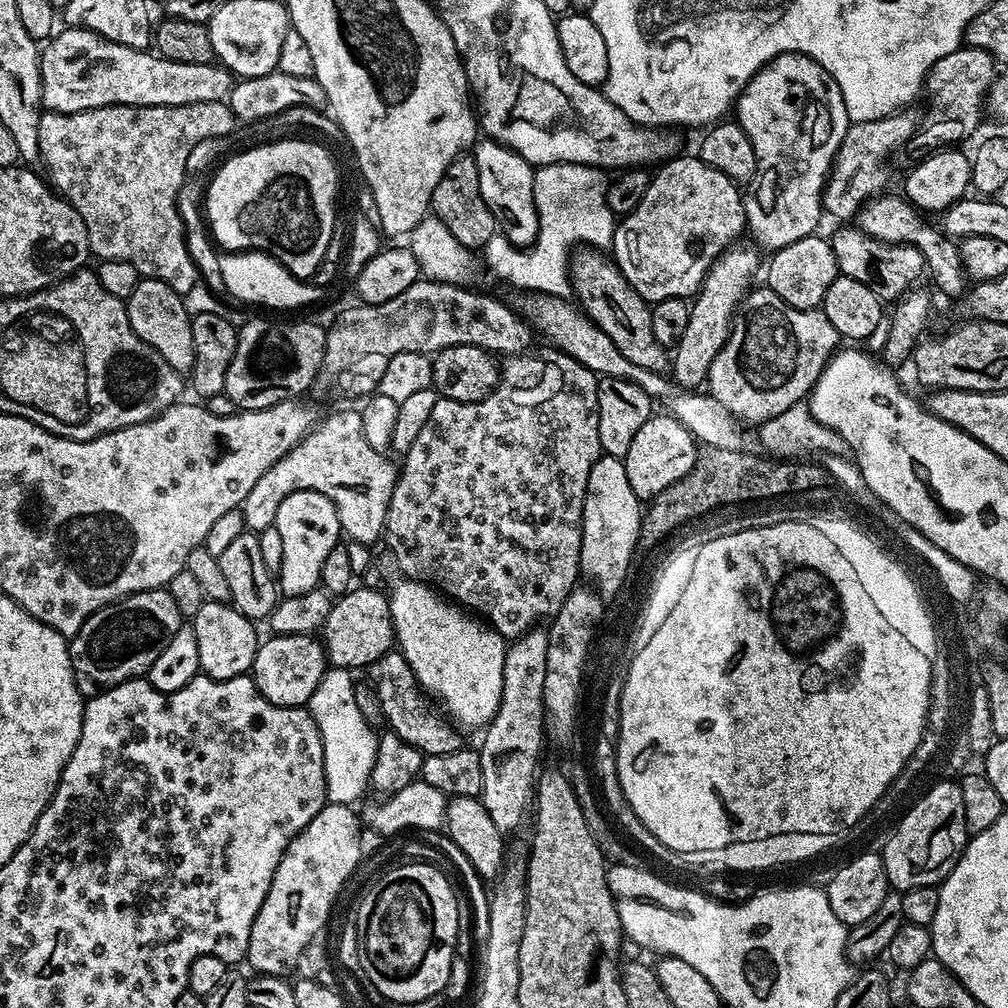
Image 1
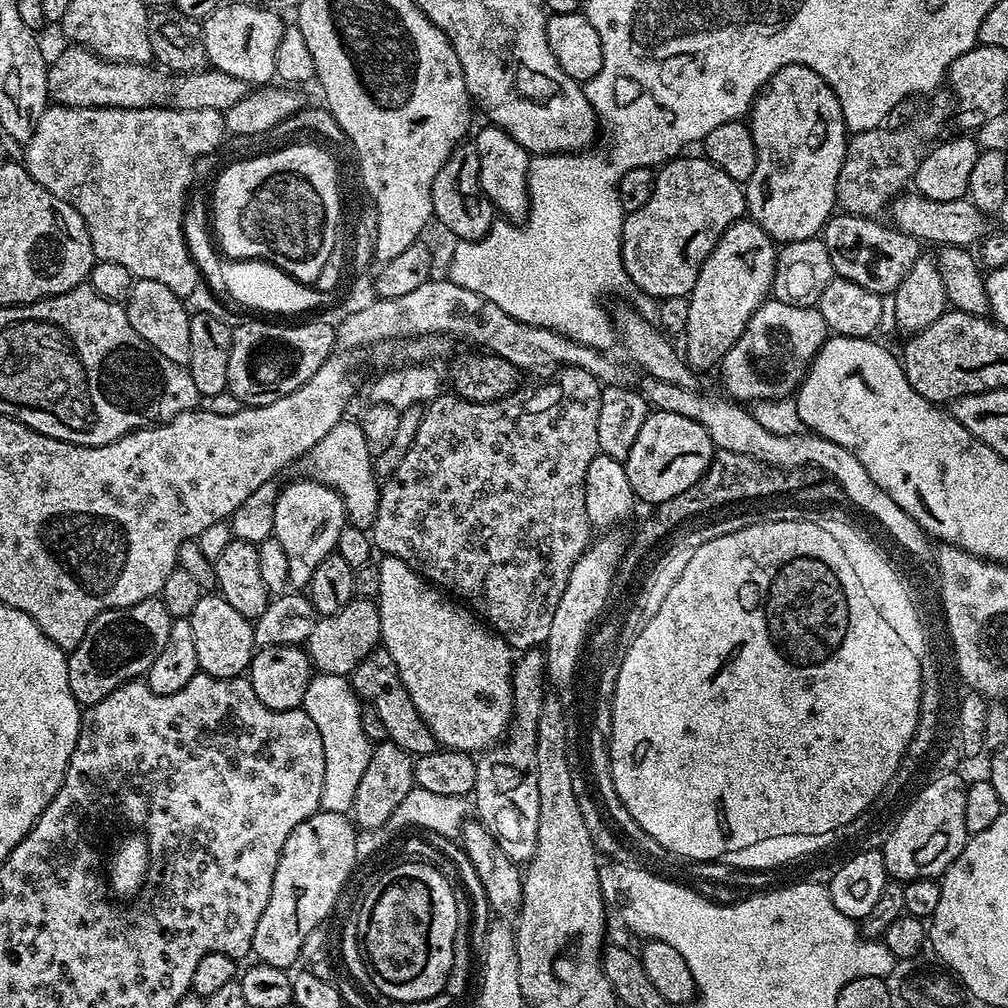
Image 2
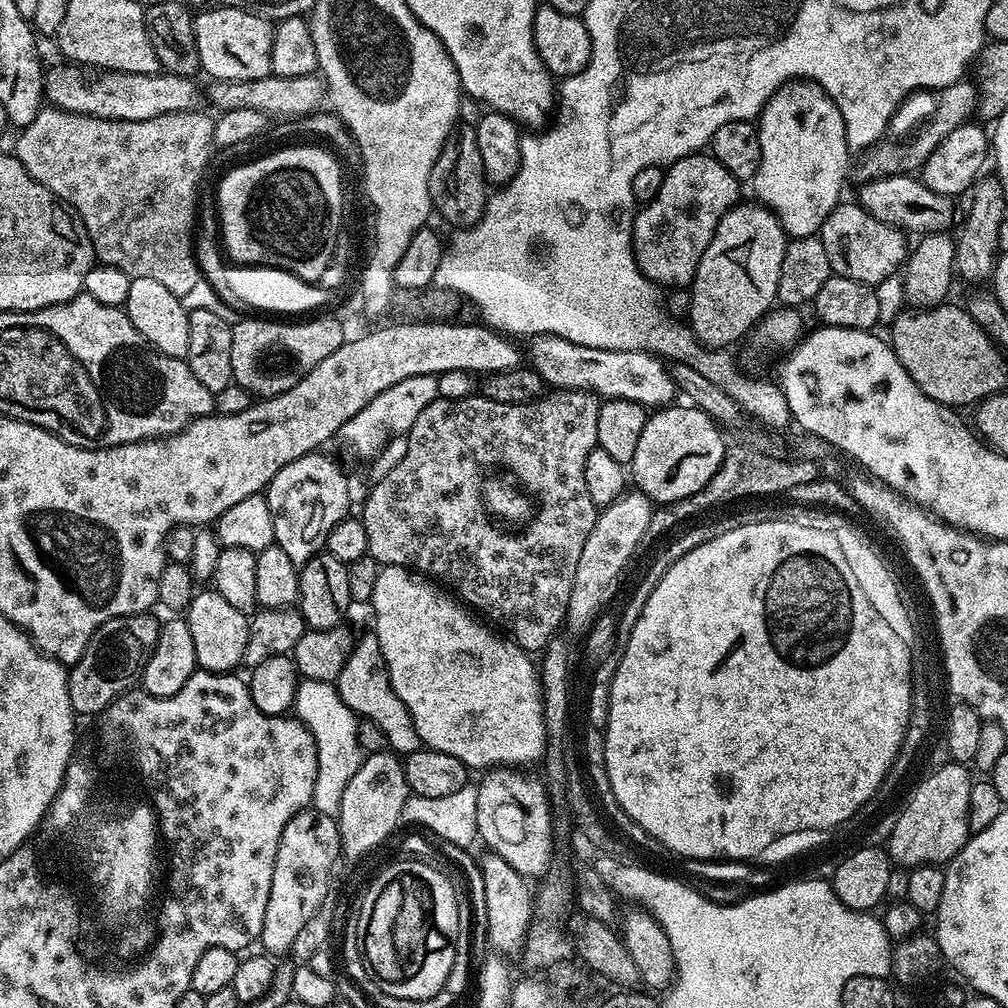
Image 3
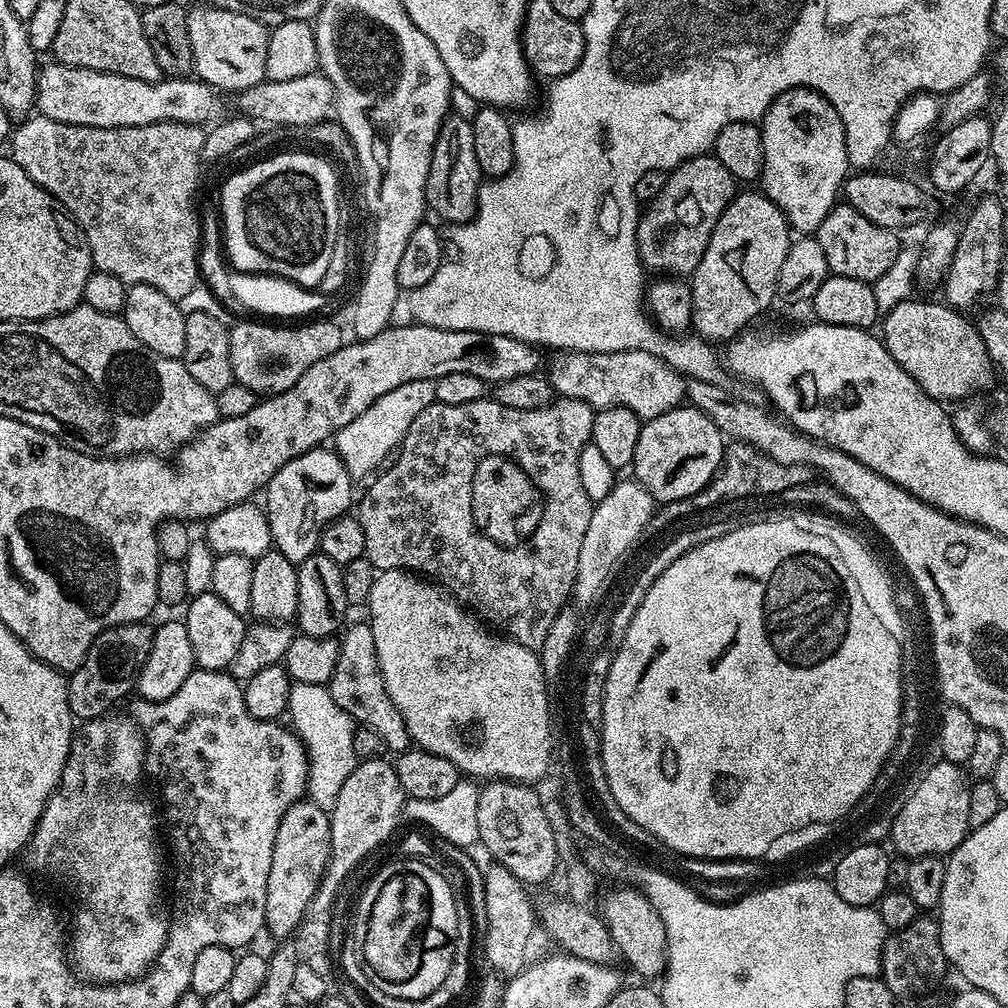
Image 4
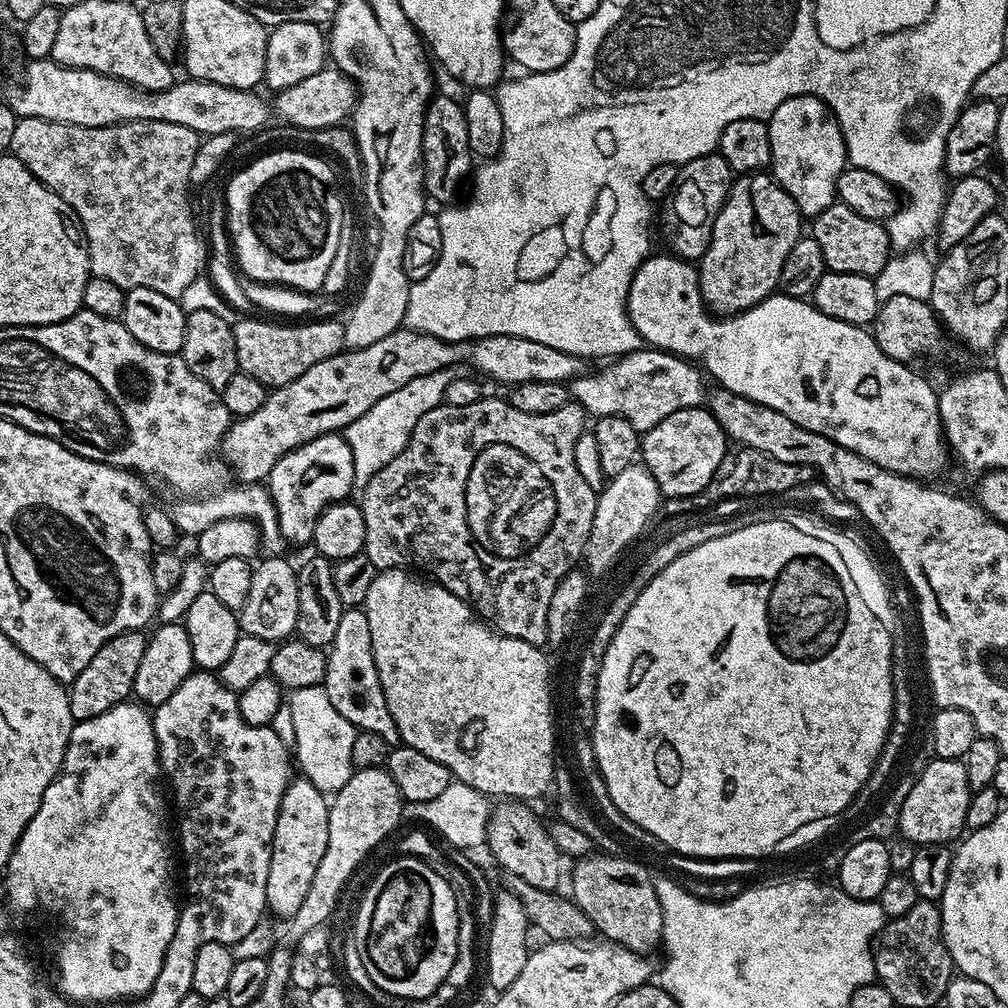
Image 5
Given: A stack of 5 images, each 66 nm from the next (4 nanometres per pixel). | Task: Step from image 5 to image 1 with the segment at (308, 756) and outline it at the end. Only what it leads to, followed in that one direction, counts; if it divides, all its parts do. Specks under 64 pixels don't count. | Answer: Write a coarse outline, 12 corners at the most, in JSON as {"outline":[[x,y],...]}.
{"outline":[[329,667],[307,702],[322,734],[327,803],[369,791],[378,732],[353,673]]}

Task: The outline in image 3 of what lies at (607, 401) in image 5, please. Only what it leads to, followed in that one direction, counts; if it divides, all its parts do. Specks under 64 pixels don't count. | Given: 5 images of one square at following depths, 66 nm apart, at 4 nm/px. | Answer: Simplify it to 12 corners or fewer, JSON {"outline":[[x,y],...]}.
{"outline":[[531,337],[530,367],[556,390],[649,410],[677,399],[650,352]]}

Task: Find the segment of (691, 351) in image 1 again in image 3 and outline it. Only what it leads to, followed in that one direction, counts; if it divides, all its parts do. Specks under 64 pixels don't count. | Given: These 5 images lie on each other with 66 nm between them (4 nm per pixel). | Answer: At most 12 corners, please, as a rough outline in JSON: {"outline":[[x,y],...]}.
{"outline":[[759,203],[718,222],[693,336],[743,341],[777,303],[786,233]]}

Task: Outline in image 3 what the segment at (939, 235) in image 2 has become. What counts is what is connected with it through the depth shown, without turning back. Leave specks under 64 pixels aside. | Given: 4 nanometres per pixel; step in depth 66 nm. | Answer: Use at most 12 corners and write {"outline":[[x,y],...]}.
{"outline":[[912,174],[869,180],[858,203],[905,234],[949,231],[953,197]]}

